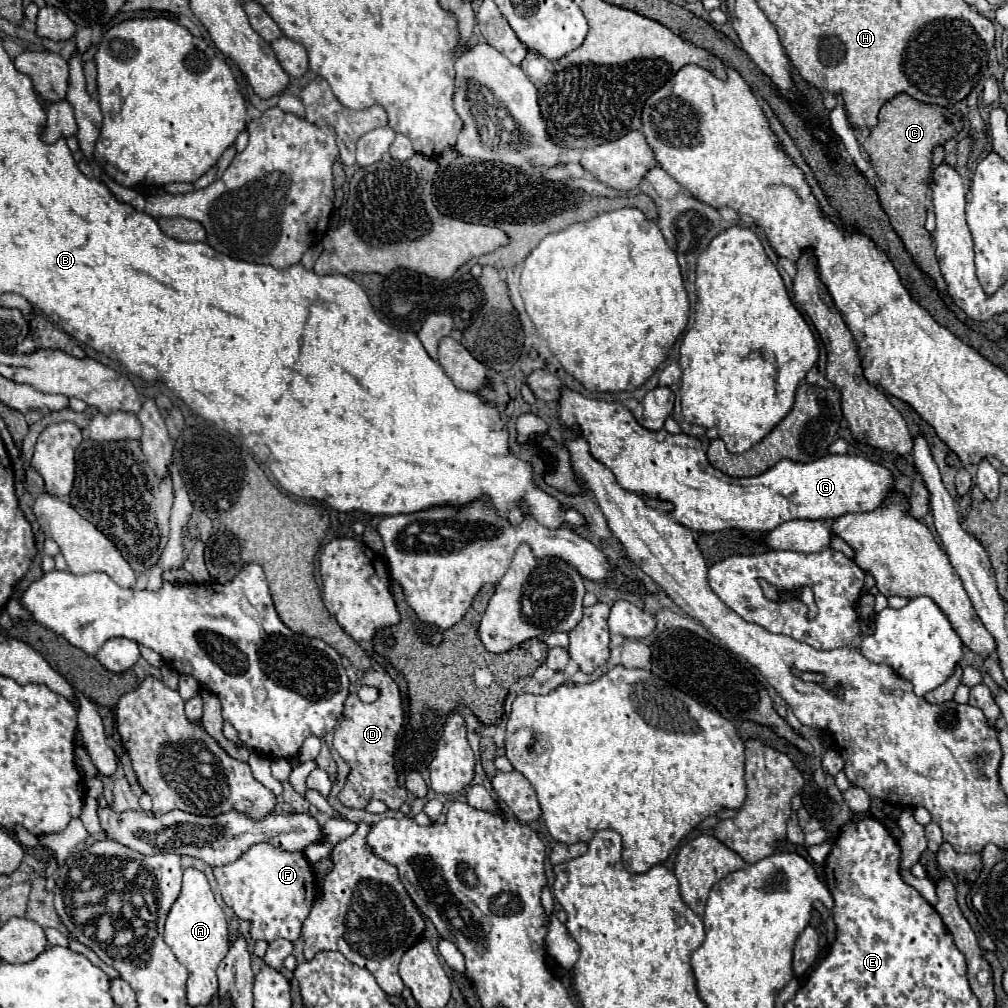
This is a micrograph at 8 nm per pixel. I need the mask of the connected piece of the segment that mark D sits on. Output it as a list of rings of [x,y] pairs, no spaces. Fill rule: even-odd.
[[[365,671],[361,677],[361,685],[377,687],[379,699],[375,703],[361,703],[357,695],[349,695],[345,701],[345,711],[339,727],[335,729],[333,747],[343,757],[343,761],[351,767],[343,791],[337,795],[345,807],[365,809],[371,799],[383,801],[391,811],[399,811],[399,807],[407,799],[407,789],[399,787],[397,773],[393,767],[393,751],[397,735],[403,726],[402,698],[397,683],[385,671]]]

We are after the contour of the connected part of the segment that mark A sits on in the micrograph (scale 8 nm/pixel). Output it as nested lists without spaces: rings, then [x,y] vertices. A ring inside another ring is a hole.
[[[187,867],[183,871],[183,887],[173,903],[167,923],[165,923],[165,943],[171,947],[173,955],[179,959],[181,965],[187,967],[187,1001],[189,1005],[207,1005],[211,997],[217,993],[217,967],[221,959],[227,955],[229,949],[229,931],[223,909],[217,905],[209,881],[203,871],[195,867]]]

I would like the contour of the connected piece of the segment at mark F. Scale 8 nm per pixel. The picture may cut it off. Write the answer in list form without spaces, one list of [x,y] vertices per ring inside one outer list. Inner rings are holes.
[[[269,843],[253,845],[241,859],[225,867],[213,869],[223,901],[241,919],[251,921],[251,937],[255,941],[265,939],[267,943],[283,937],[297,941],[301,925],[309,915],[309,907],[315,899],[315,883],[309,861],[303,853],[287,853],[275,849]]]

